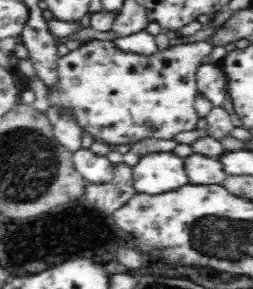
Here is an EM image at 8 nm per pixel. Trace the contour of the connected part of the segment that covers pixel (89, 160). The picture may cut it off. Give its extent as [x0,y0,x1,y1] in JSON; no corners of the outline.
[73,148,115,183]

